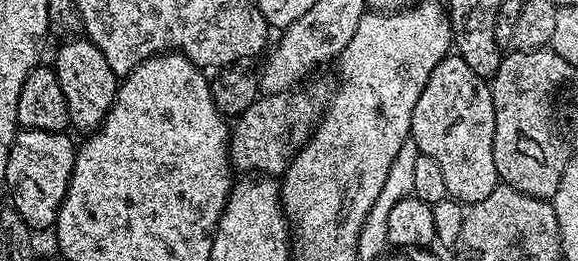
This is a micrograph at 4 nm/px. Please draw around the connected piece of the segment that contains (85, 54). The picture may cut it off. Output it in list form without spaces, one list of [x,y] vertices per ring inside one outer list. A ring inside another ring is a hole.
[[[67,39],[60,45],[63,46],[55,53],[53,68],[57,83],[61,83],[61,91],[65,94],[65,103],[69,107],[70,128],[94,131],[102,125],[113,103],[117,75],[113,67],[105,63],[105,55],[101,55],[101,51],[93,42],[86,39]]]

